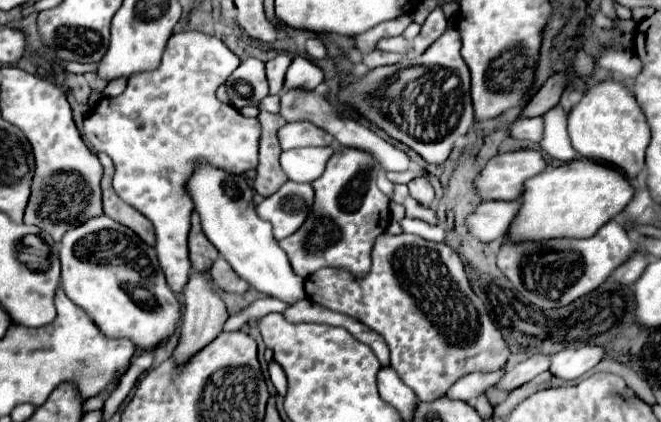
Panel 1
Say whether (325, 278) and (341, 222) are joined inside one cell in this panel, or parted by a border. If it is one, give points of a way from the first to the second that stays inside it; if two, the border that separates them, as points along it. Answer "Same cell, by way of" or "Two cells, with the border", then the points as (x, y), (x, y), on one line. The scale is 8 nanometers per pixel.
Two cells, with the border (305, 280), (324, 267), (345, 267), (356, 277), (364, 276), (370, 270), (372, 264), (371, 252), (374, 241), (382, 233), (387, 232)

